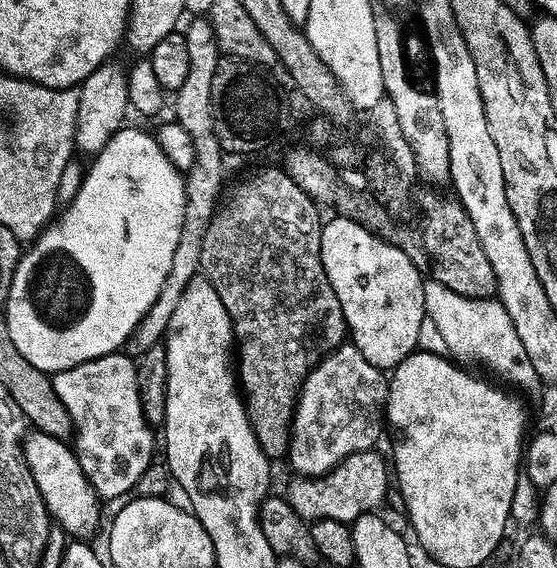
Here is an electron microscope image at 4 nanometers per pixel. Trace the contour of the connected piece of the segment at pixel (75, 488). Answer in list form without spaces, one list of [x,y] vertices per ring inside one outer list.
[[[36,431],[25,440],[23,446],[28,474],[34,479],[38,491],[44,497],[45,507],[61,526],[69,527],[68,525],[78,524],[87,515],[90,486],[80,470],[80,461],[77,460],[75,452],[69,446],[67,449],[64,444],[61,438]]]

